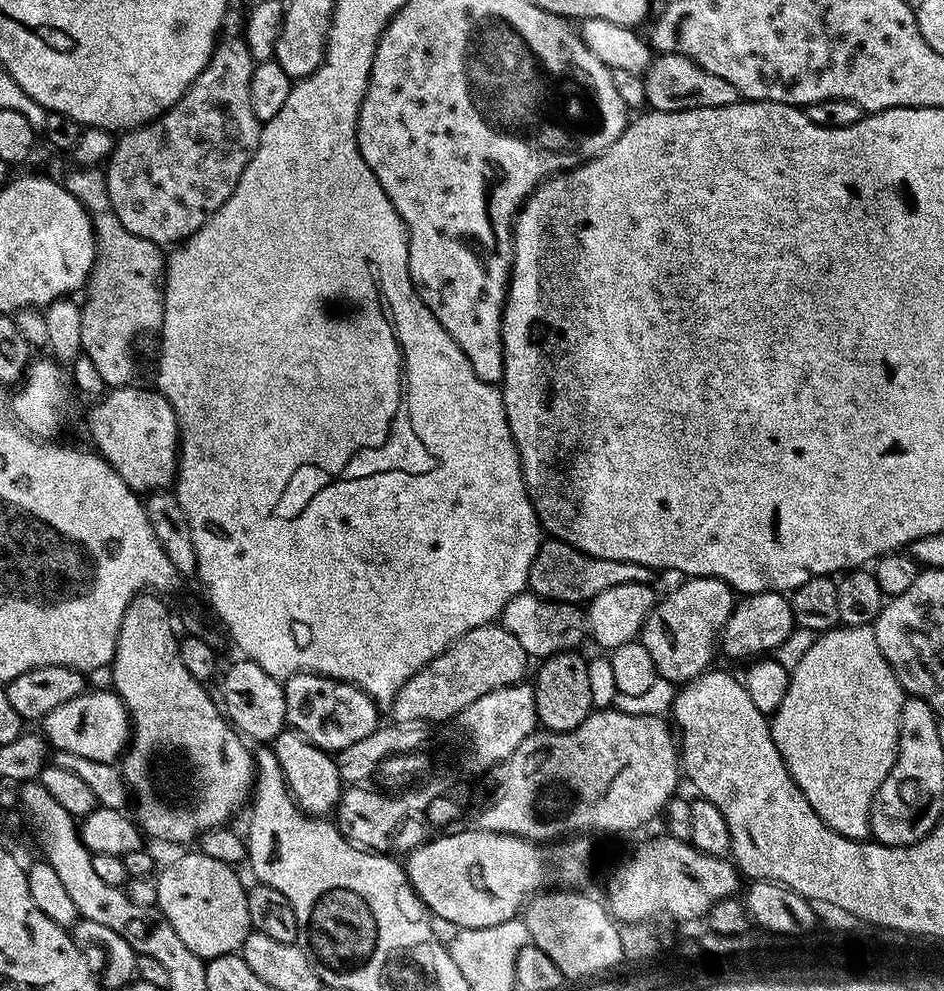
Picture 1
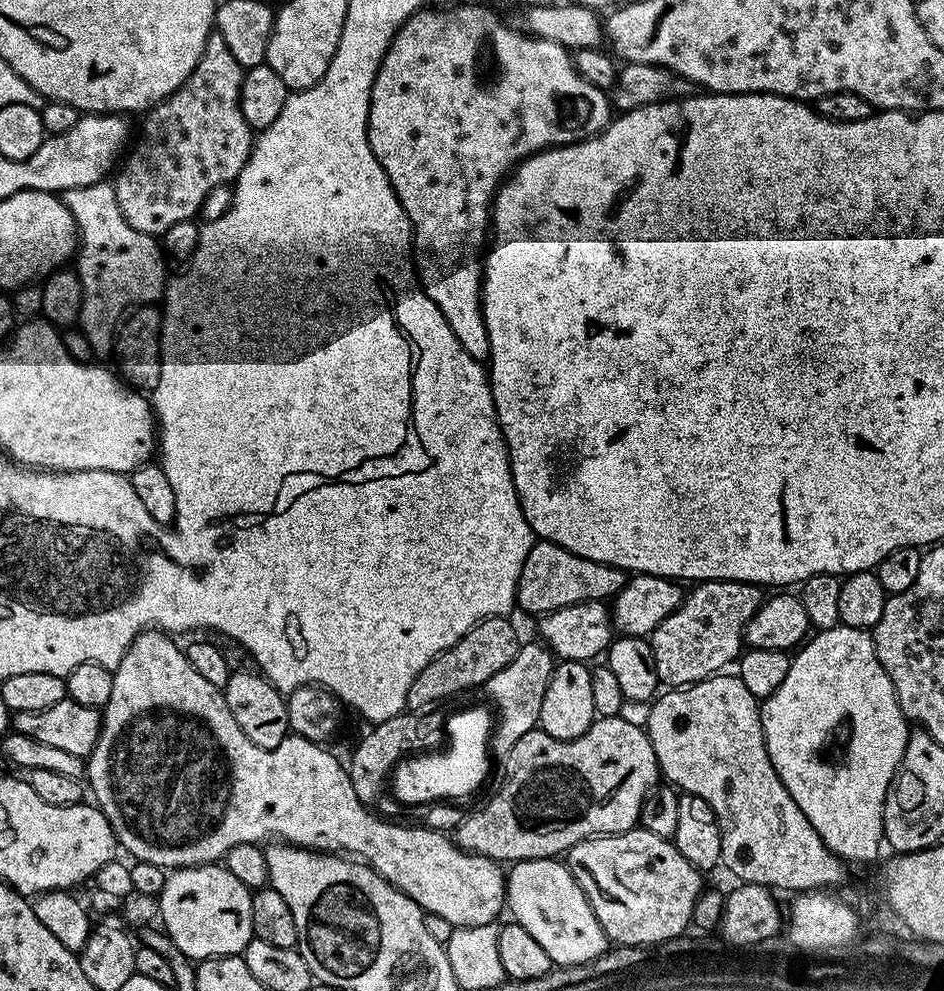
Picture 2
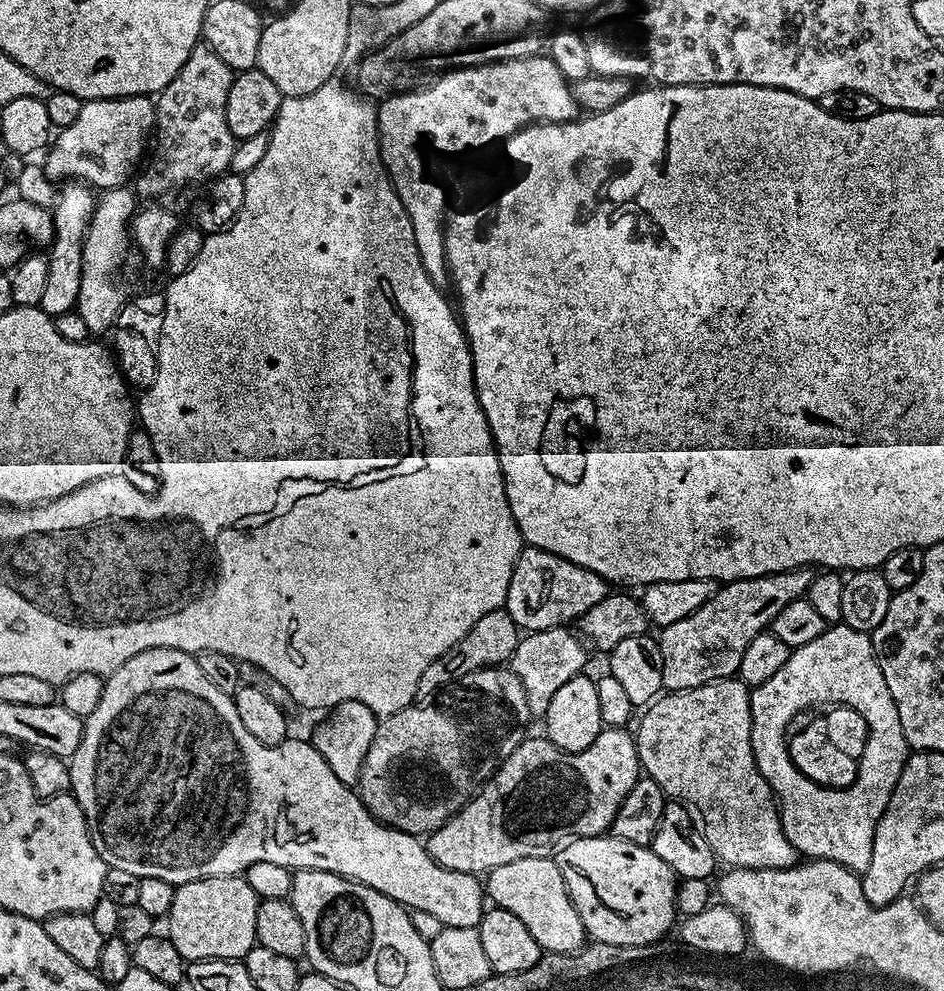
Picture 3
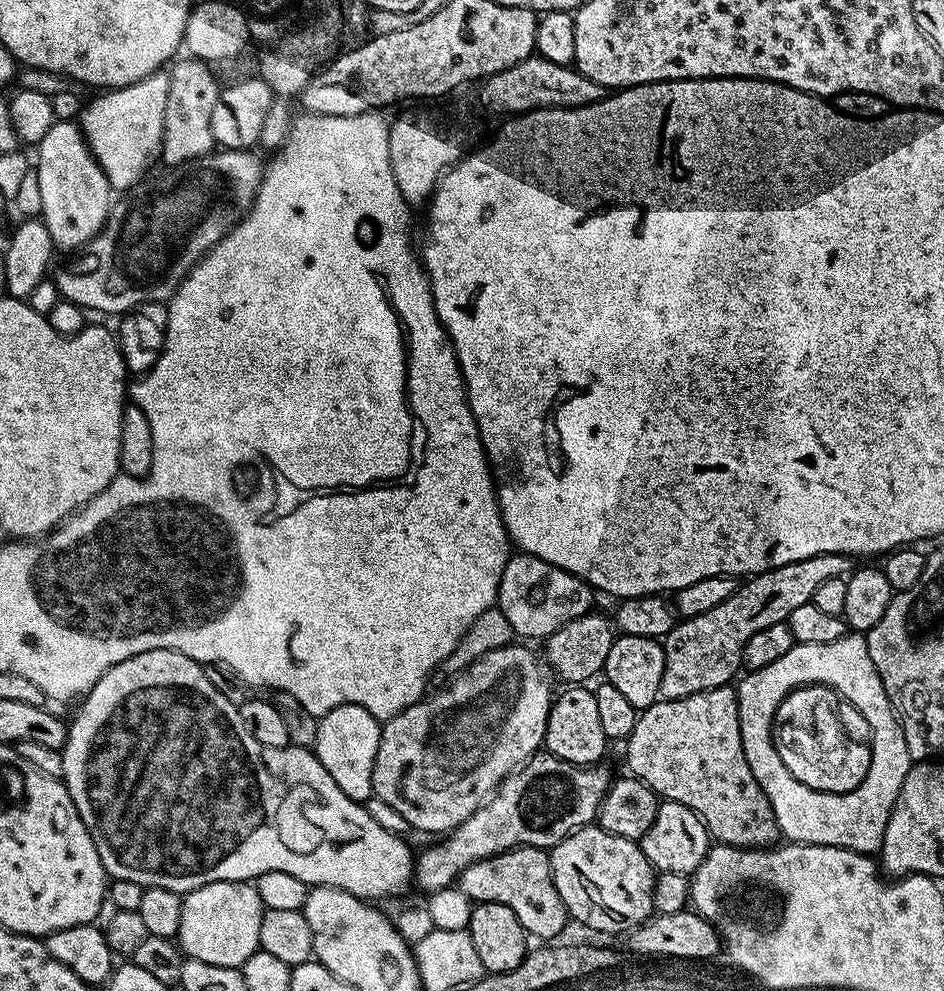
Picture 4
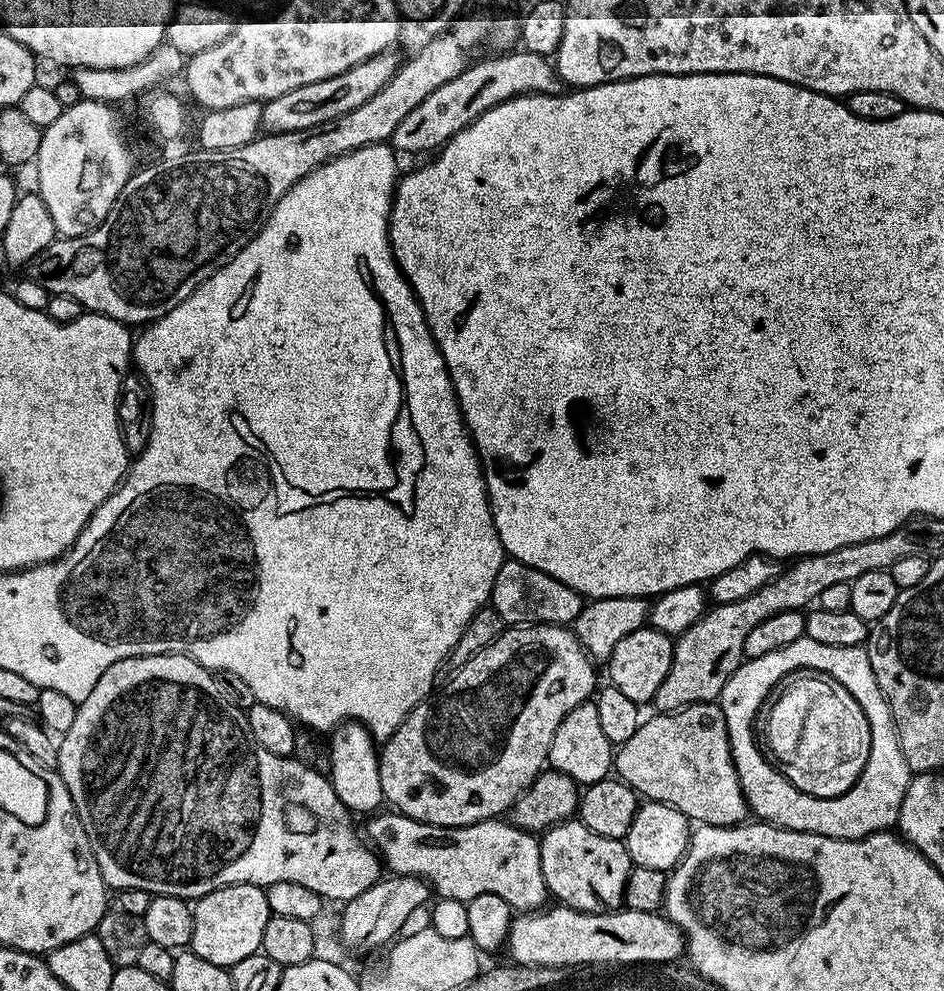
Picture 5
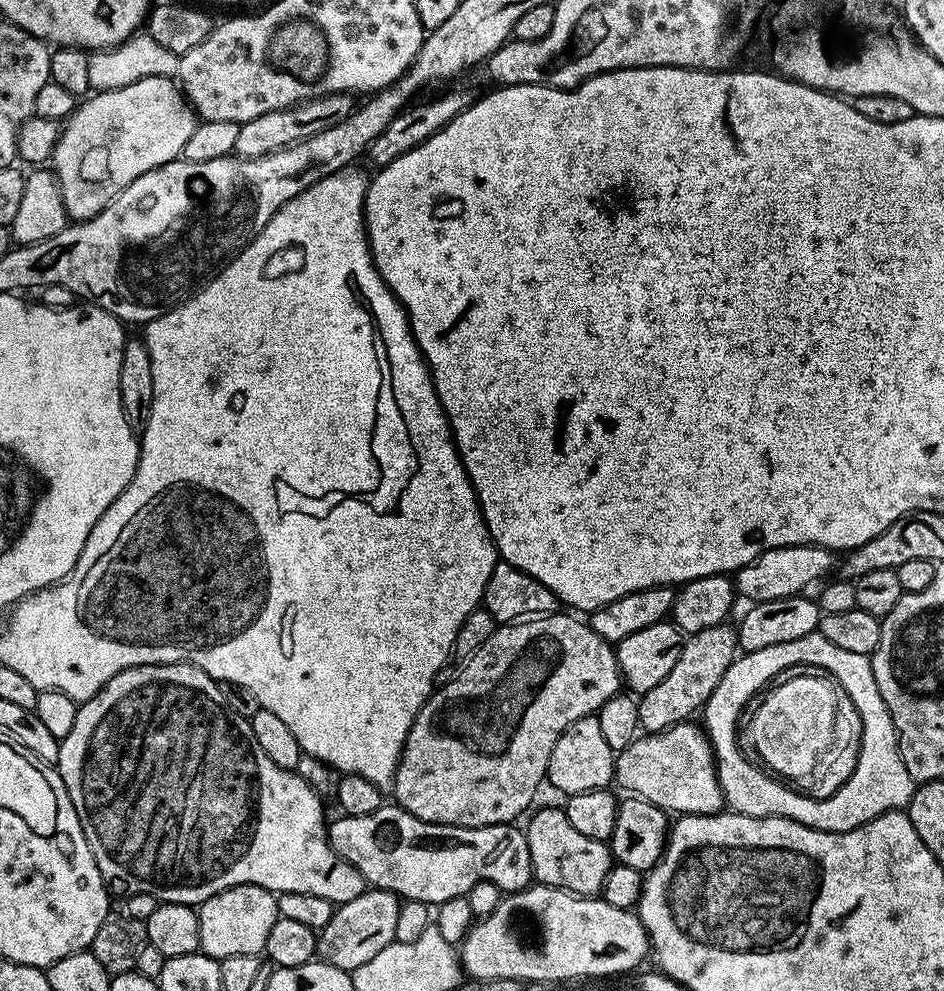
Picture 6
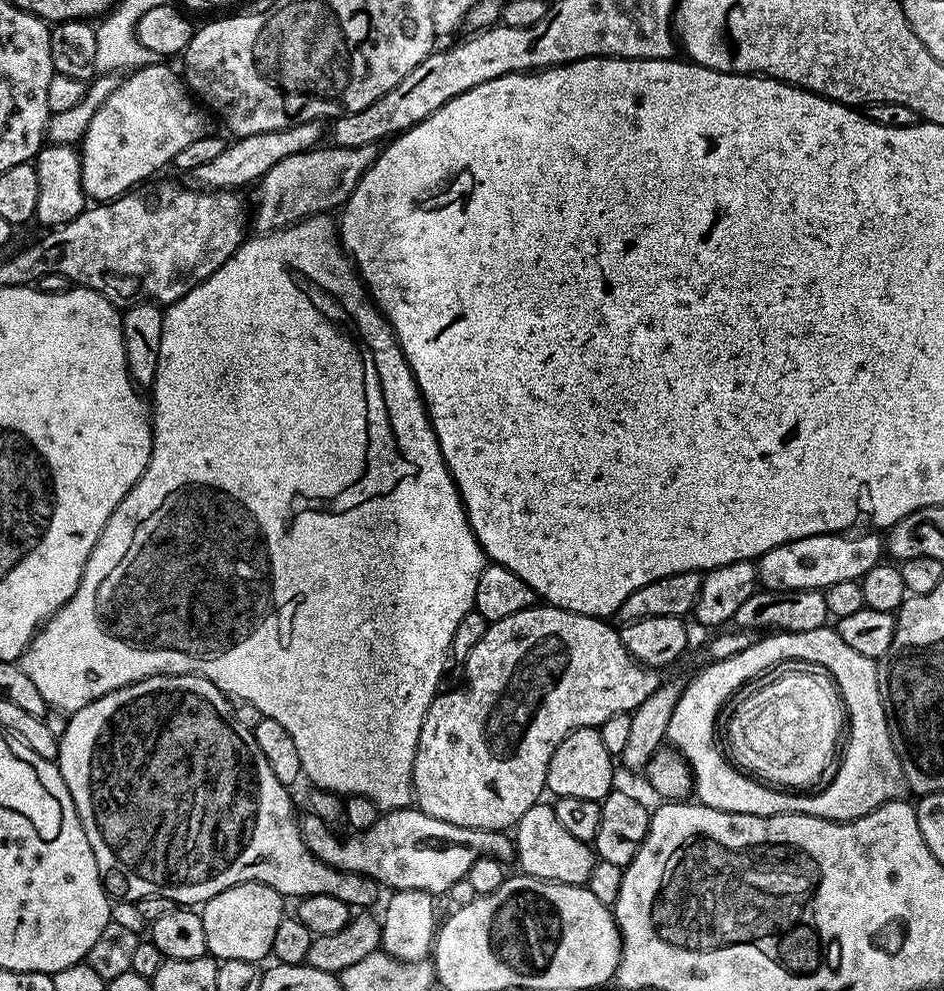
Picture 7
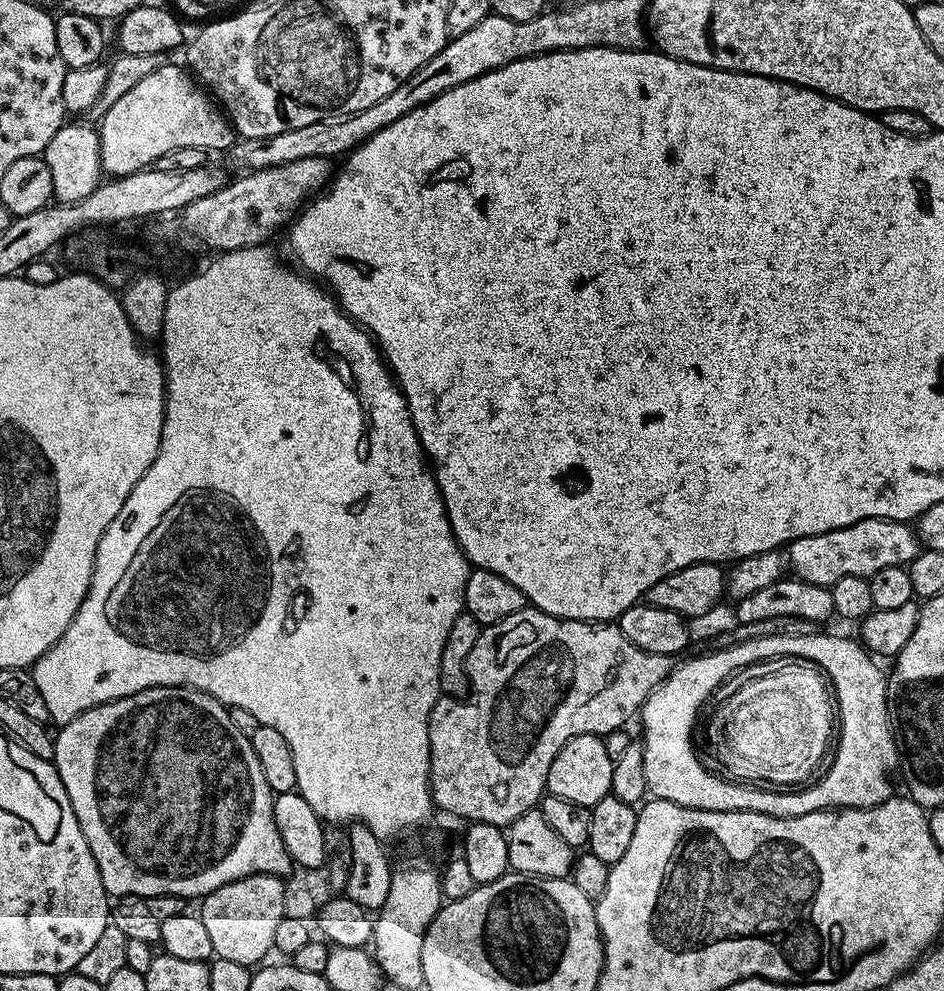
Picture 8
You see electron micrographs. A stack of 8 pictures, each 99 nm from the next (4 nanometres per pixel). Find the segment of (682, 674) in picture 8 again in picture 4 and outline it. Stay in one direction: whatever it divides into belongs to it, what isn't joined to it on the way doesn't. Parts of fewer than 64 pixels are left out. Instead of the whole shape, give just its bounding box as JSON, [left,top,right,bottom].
[735,634,914,854]

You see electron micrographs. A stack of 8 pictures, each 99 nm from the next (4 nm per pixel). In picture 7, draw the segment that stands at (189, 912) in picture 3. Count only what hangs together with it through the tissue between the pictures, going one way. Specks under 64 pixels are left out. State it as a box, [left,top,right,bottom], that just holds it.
[199,880,282,961]

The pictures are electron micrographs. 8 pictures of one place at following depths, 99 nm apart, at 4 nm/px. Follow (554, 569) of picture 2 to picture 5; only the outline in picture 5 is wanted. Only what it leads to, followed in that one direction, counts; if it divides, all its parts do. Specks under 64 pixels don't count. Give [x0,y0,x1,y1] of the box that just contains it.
[490,558,585,626]

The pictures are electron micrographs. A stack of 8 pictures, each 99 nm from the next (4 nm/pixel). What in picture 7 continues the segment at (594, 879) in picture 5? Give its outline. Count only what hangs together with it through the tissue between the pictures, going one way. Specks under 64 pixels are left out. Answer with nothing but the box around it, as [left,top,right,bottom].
[514,802,598,885]

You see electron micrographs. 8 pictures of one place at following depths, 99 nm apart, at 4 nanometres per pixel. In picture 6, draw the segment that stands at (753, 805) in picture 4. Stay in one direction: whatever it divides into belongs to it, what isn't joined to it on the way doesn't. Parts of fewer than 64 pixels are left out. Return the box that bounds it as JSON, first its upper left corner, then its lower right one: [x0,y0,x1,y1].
[614,722,725,816]

